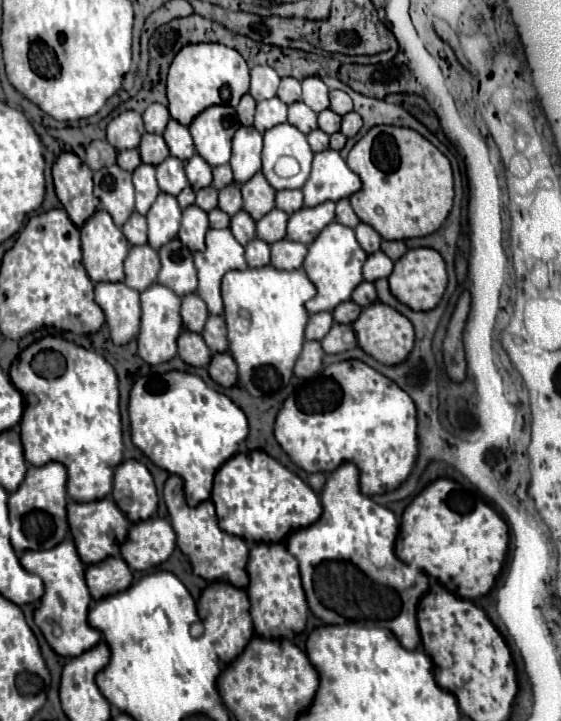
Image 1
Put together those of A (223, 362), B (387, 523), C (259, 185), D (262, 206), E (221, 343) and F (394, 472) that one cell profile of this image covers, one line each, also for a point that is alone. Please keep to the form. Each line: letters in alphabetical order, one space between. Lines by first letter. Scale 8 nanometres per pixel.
A
B
C D
E
F

